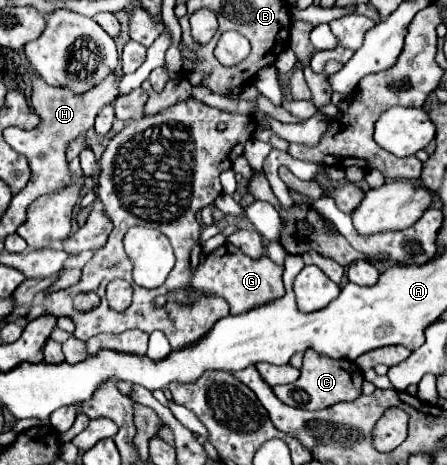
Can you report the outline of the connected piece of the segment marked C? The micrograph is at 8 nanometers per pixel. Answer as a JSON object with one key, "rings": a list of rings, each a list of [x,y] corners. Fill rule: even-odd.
{"rings":[[[307,350],[303,356],[301,376],[293,384],[273,388],[273,392],[287,406],[305,408],[305,410],[321,410],[321,408],[329,408],[337,402],[349,402],[349,400],[359,398],[361,396],[361,384],[363,384],[363,374],[355,362],[333,360],[329,356],[317,354],[315,350]]]}

